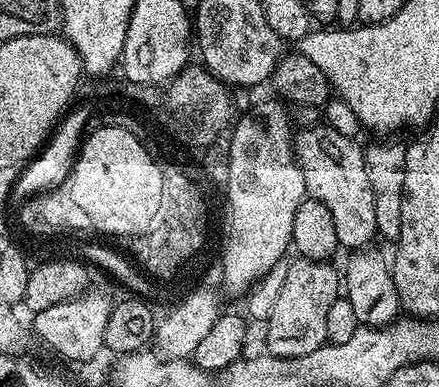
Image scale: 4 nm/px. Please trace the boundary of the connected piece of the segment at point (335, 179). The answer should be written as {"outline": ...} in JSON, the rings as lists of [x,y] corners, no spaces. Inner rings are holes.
{"outline":[[[328,125],[298,130],[295,135],[295,154],[301,167],[308,198],[318,199],[331,209],[335,217],[335,233],[342,248],[365,249],[379,232],[375,223],[375,197],[369,180],[362,144],[342,135]]]}

